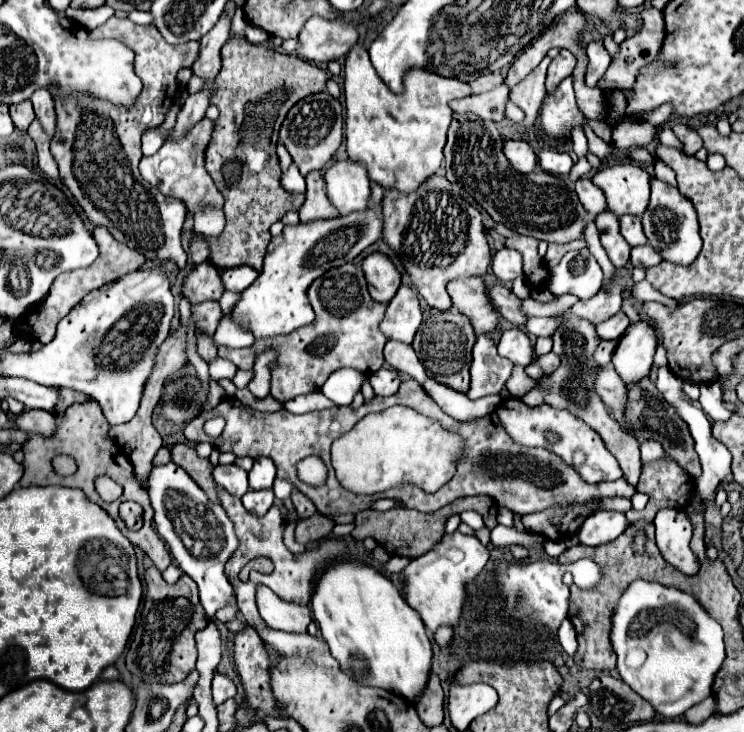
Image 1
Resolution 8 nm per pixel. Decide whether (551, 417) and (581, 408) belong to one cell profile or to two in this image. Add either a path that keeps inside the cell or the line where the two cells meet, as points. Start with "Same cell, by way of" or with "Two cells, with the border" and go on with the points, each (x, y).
Two cells, with the border (521, 399), (528, 406), (534, 407), (540, 404), (549, 404), (554, 408), (569, 410), (577, 419), (583, 420), (592, 430), (595, 430), (604, 441)

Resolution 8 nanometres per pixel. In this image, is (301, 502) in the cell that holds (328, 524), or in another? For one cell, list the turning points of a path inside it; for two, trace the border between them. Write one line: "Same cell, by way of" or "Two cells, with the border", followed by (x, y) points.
Two cells, with the border (298, 518), (302, 519), (303, 517), (313, 516), (313, 513), (316, 513), (317, 511)

